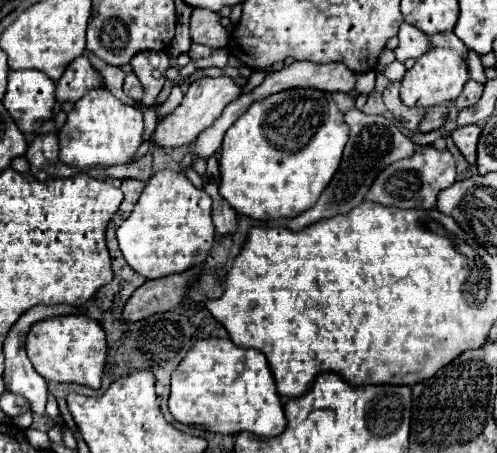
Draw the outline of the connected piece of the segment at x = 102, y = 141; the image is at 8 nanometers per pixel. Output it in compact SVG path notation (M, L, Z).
M94 89L74 103L64 127L58 133L60 161L70 167L88 169L96 165L124 165L132 161L142 145L142 111L120 103L108 89Z

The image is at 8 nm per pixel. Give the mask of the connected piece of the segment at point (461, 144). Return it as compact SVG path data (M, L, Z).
M468 125L468 127L460 127L452 131L452 139L456 143L456 147L460 149L460 153L464 155L464 159L474 165L476 163L476 143L480 137L480 127L478 125Z

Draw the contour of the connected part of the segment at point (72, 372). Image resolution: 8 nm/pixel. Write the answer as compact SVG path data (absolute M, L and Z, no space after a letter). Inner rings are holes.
M64 315L44 319L32 325L26 339L28 359L46 381L80 383L100 389L102 371L106 365L106 335L100 323L86 315Z

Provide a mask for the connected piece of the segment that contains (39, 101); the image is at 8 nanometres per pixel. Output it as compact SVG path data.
M34 69L32 71L10 71L8 91L6 91L2 103L8 109L8 113L12 115L12 119L16 121L16 125L22 129L22 133L28 135L28 133L34 133L44 121L48 121L52 117L52 107L56 103L54 91L56 91L56 83L40 71L34 71Z

